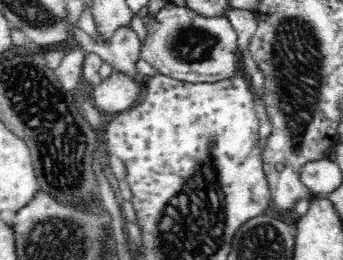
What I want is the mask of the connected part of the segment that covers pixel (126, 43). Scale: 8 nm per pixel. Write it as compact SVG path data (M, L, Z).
M131 25L119 27L113 33L109 45L105 45L103 42L96 43L77 26L71 28L70 39L75 39L86 52L96 53L103 58L110 63L112 69L137 76L135 63L140 59L139 51L142 42Z

